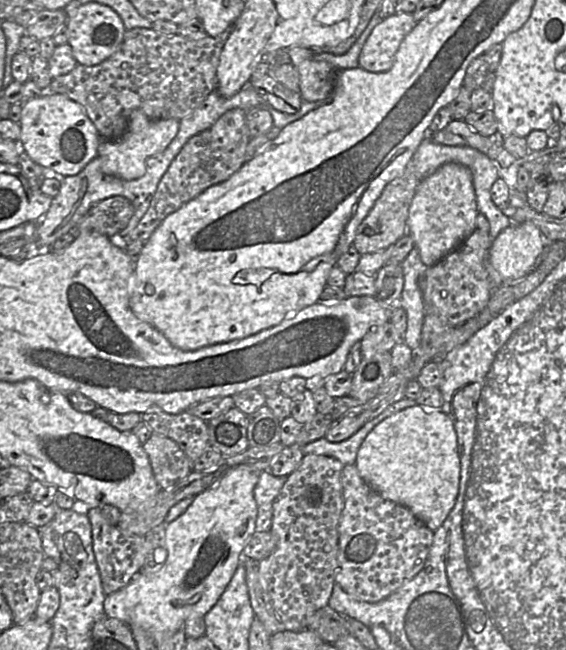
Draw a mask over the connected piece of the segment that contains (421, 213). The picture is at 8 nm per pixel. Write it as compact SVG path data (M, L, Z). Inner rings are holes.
M449 162L418 183L408 211L406 234L412 237L422 262L430 267L472 234L478 213L470 170L462 164Z

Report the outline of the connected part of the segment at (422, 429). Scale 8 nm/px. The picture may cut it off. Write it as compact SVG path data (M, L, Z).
M416 405L389 416L366 436L358 450L355 466L373 490L409 509L433 532L443 524L455 505L461 469L457 435L451 419L441 410Z

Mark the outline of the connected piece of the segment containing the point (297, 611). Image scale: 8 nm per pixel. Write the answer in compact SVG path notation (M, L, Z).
M305 455L274 501L270 531L277 543L272 554L258 563L258 570L283 630L306 630L310 618L329 604L336 583L339 522L344 507L343 467L330 456Z

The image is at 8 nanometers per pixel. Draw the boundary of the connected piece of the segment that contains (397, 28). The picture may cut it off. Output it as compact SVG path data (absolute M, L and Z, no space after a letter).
M398 13L382 20L363 45L359 67L372 73L390 70L402 41L416 23L411 13Z

